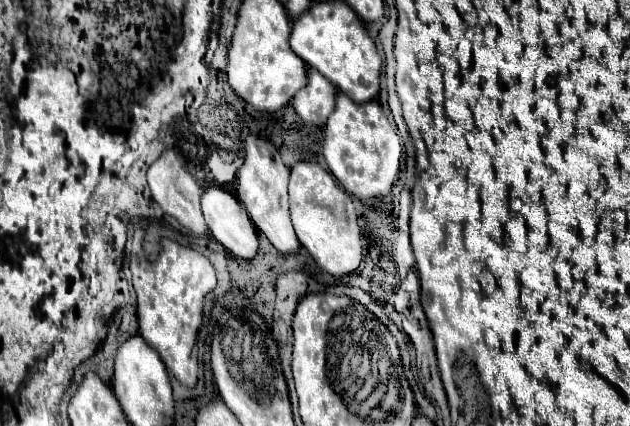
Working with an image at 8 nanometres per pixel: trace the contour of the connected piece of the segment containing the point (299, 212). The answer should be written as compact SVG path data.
M315 161L295 163L291 167L289 203L297 239L311 253L315 263L329 275L353 273L363 257L361 229L357 225L357 213L351 197L333 179L333 175Z

